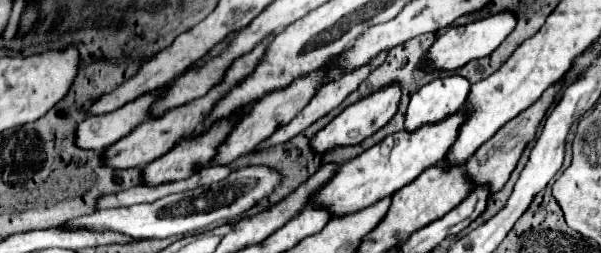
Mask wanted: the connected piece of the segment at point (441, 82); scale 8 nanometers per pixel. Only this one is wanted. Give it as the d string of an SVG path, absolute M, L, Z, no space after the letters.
M457 74L425 84L411 96L405 116L405 130L413 132L425 124L437 124L459 112L469 94L469 86L471 84Z

